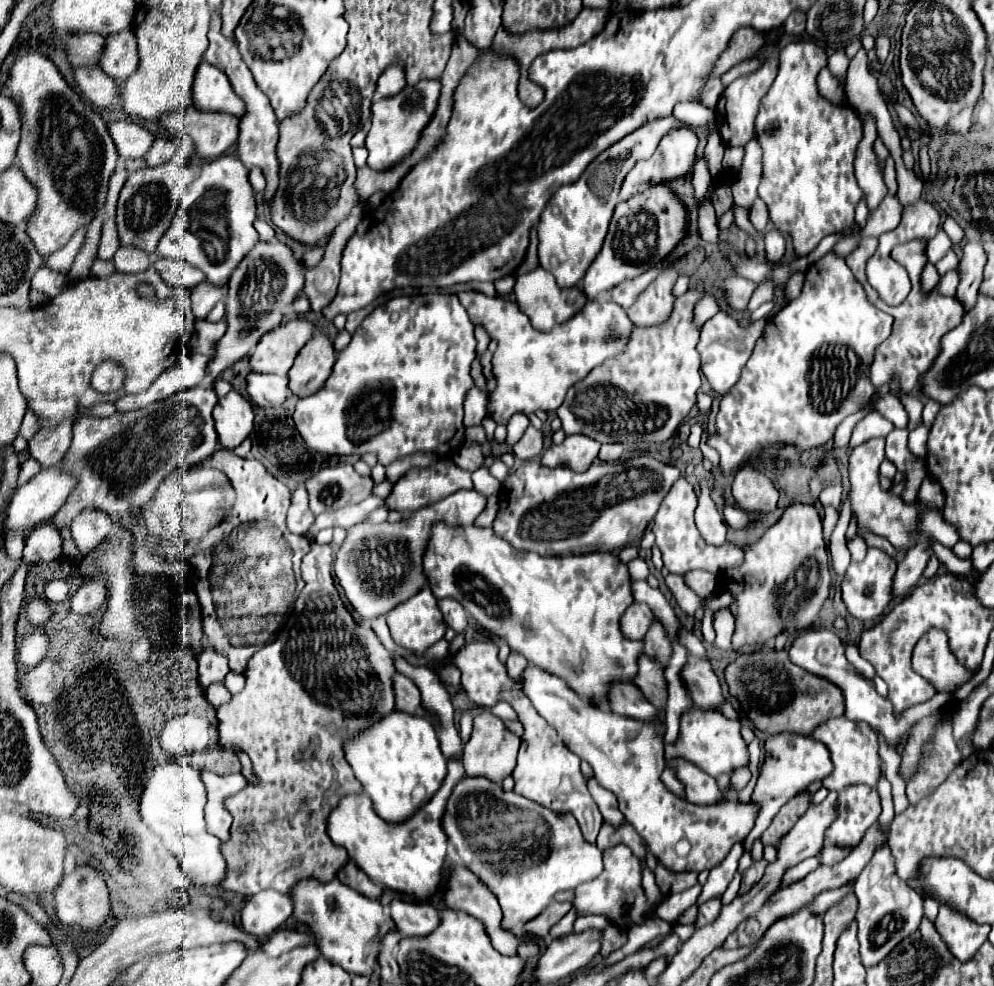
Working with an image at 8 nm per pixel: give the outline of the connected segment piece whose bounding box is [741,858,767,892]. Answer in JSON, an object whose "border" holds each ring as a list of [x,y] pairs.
{"border":[[[753,860],[753,864],[743,872],[743,882],[741,882],[741,892],[747,892],[753,884],[757,884],[763,876],[763,870],[767,866],[767,860]]]}

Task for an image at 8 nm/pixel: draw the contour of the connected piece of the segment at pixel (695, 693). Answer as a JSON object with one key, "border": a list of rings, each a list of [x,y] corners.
{"border":[[[689,656],[689,662],[685,664],[681,672],[687,688],[691,690],[691,696],[697,704],[697,708],[705,710],[717,710],[727,702],[723,696],[723,688],[719,684],[719,678],[715,676],[709,660],[699,660]]]}

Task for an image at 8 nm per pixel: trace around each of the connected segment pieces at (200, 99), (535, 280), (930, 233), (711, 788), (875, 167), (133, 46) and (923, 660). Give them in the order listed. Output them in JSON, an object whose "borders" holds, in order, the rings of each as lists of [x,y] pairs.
{"borders":[[[[207,62],[199,64],[197,68],[193,84],[193,102],[199,110],[205,112],[227,112],[237,118],[245,116],[245,104],[229,86],[227,76]]],[[[541,266],[531,270],[529,274],[523,274],[517,278],[515,282],[515,298],[517,298],[517,304],[519,308],[529,316],[533,328],[541,330],[541,332],[549,332],[555,324],[563,324],[567,322],[569,318],[573,318],[587,302],[583,290],[579,286],[573,286],[573,288],[559,288],[555,284],[555,278],[551,276],[551,272],[543,270]]],[[[919,200],[917,204],[909,206],[905,212],[903,212],[903,220],[907,222],[901,222],[893,232],[887,232],[883,236],[879,236],[879,244],[891,244],[889,248],[893,248],[895,244],[903,244],[903,242],[909,242],[909,240],[927,240],[927,238],[933,238],[939,230],[939,212],[925,200]]],[[[675,758],[669,762],[669,766],[675,766],[679,780],[685,784],[689,802],[709,806],[709,804],[719,804],[725,800],[723,792],[717,786],[717,780],[713,776],[705,774],[703,770],[699,770],[697,766],[693,766],[691,762]]],[[[873,116],[869,124],[863,124],[863,140],[857,146],[857,158],[855,158],[855,176],[861,190],[865,192],[865,200],[870,212],[878,207],[888,192],[883,176],[879,172],[879,160],[873,152],[875,136],[877,136],[877,126]]],[[[123,30],[107,38],[99,66],[115,80],[127,80],[139,64],[137,42],[131,30]]],[[[931,628],[921,636],[913,648],[913,670],[929,680],[939,694],[953,696],[963,684],[967,684],[977,672],[957,664],[953,652],[949,652],[949,638],[939,628]]]]}

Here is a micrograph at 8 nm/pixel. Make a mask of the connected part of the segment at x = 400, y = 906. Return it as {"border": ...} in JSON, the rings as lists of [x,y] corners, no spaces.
{"border":[[[391,902],[391,918],[399,928],[401,936],[429,936],[441,922],[437,908],[431,902]]]}

